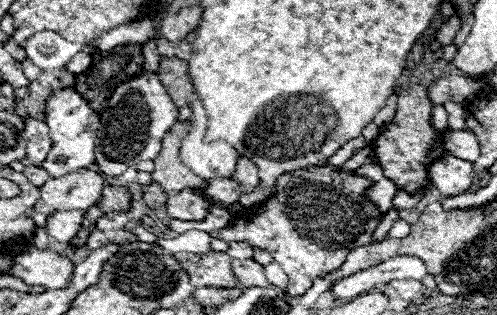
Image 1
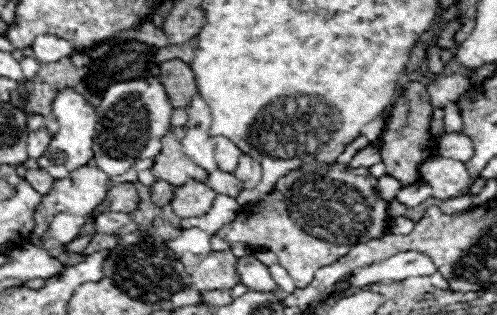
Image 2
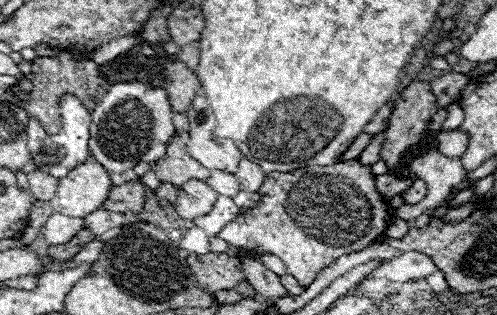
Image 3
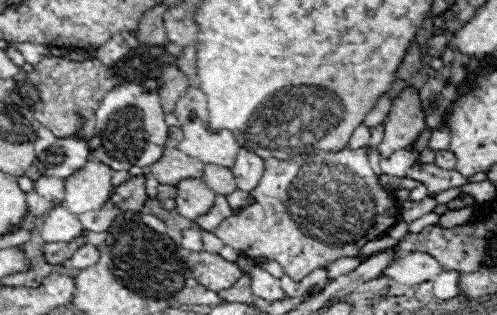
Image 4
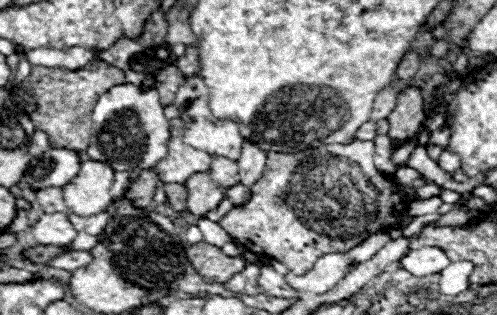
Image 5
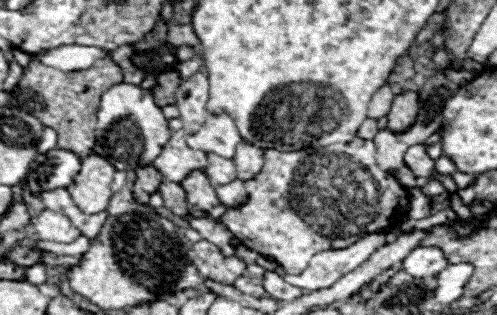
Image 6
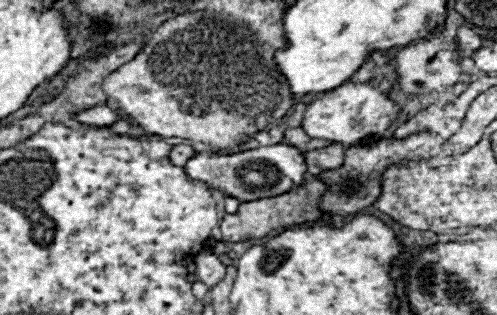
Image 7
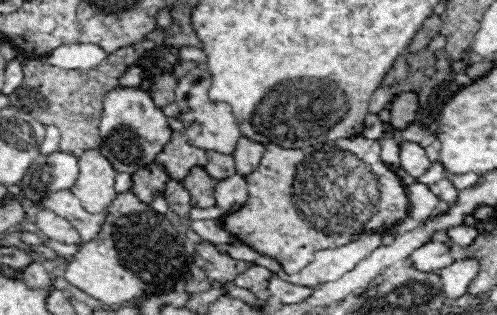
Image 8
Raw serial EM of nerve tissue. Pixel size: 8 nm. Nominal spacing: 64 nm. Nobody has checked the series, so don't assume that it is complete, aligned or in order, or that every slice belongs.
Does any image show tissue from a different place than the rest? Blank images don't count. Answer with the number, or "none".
7

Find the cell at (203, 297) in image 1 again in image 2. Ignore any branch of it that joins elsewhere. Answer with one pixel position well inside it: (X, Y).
(212, 298)

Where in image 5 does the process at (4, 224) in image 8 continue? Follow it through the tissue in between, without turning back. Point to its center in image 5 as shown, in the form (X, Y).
(21, 223)

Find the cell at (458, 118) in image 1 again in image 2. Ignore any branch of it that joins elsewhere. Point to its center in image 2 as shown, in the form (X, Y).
(453, 113)

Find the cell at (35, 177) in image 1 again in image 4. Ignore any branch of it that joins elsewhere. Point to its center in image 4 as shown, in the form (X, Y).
(53, 188)

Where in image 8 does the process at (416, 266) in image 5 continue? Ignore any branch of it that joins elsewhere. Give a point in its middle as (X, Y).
(433, 257)

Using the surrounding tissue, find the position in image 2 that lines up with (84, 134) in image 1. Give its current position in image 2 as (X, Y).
(83, 127)

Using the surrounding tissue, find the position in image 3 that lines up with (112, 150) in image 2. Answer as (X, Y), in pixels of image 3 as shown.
(113, 149)

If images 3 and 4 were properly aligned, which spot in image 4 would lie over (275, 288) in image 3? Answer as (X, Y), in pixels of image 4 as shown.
(269, 289)

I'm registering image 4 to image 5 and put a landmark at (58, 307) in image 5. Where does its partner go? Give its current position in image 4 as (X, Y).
(60, 308)

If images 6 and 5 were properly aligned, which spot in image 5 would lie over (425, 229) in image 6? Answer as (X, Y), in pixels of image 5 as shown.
(428, 228)

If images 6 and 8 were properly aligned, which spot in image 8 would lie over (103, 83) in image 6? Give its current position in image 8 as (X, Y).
(103, 83)

